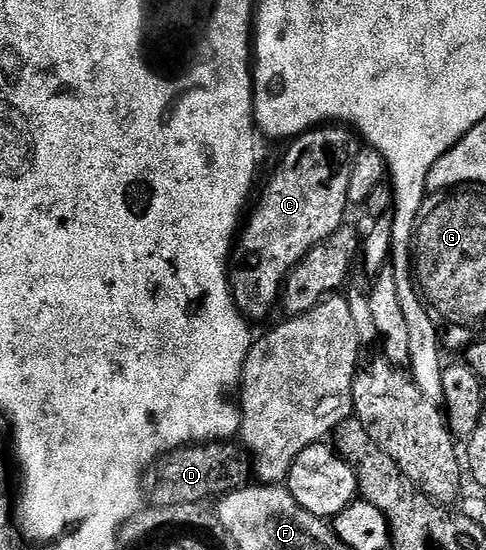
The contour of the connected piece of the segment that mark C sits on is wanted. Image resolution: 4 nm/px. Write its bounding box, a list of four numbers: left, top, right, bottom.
[229,124,361,319]

